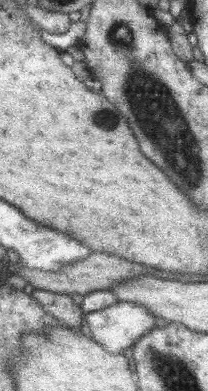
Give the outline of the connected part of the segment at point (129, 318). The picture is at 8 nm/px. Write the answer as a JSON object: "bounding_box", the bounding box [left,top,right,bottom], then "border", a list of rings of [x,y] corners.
{"bounding_box":[86,300,155,354],"border":[[[119,300],[103,310],[86,313],[91,338],[115,354],[125,353],[126,348],[153,330],[155,317],[146,306]]]}

